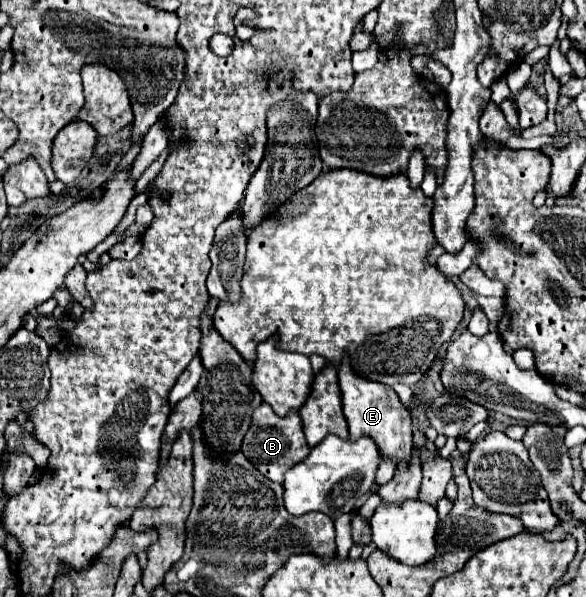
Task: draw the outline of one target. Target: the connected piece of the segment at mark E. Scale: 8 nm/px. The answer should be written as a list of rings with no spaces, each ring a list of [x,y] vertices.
[[[339,365],[339,385],[343,393],[343,413],[349,423],[349,441],[357,441],[359,437],[371,437],[379,449],[381,459],[391,459],[395,463],[411,461],[411,415],[401,405],[397,393],[379,383],[363,381],[355,377],[347,365]]]

